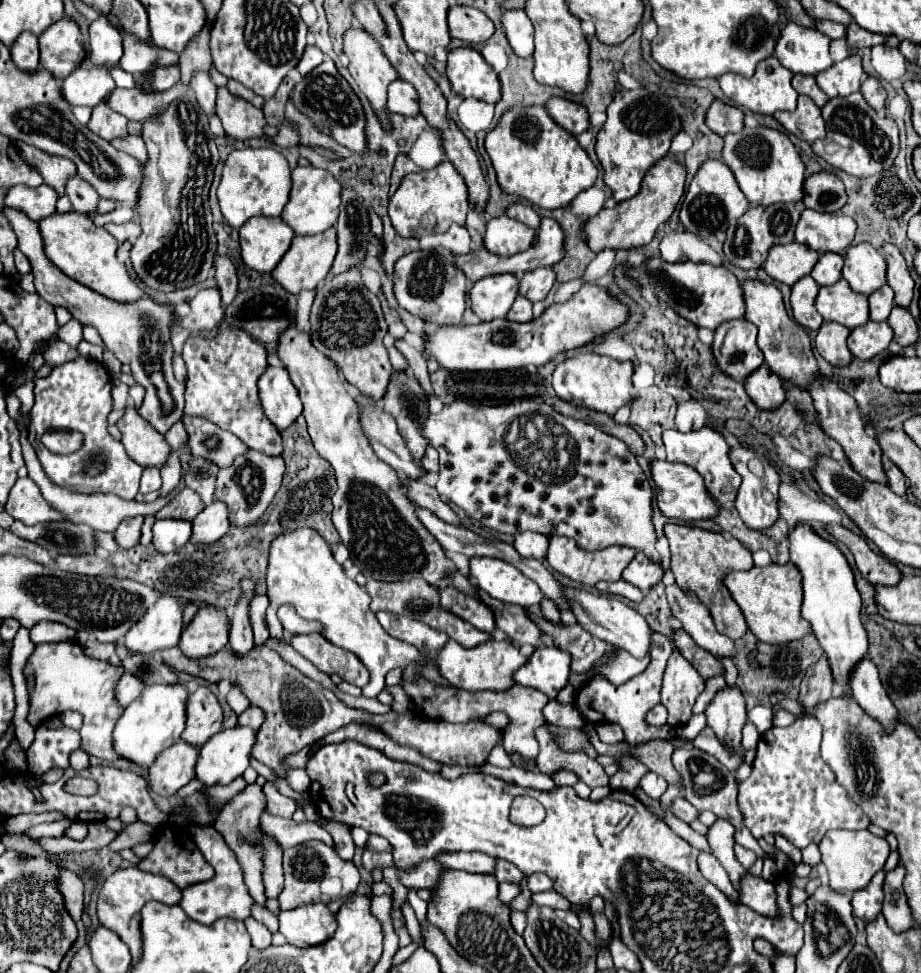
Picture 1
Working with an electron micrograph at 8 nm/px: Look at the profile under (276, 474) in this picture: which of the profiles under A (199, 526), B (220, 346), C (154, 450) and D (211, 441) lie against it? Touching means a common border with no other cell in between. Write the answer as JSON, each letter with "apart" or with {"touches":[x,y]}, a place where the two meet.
{"A":{"touches":[227,511]},"B":{"touches":[263,453]},"C":"apart","D":{"touches":[234,460]}}

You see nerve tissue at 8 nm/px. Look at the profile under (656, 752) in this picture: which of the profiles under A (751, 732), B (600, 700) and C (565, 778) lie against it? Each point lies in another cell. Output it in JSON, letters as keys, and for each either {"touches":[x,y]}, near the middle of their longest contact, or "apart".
{"A":"apart","B":{"touches":[652,740]},"C":"apart"}

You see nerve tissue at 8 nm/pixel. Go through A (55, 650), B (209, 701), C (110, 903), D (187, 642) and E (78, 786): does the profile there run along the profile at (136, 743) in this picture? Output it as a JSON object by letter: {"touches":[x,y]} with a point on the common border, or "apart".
{"A":{"touches":[112,732]},"B":{"touches":[185,716]},"C":"apart","D":"apart","E":"apart"}

